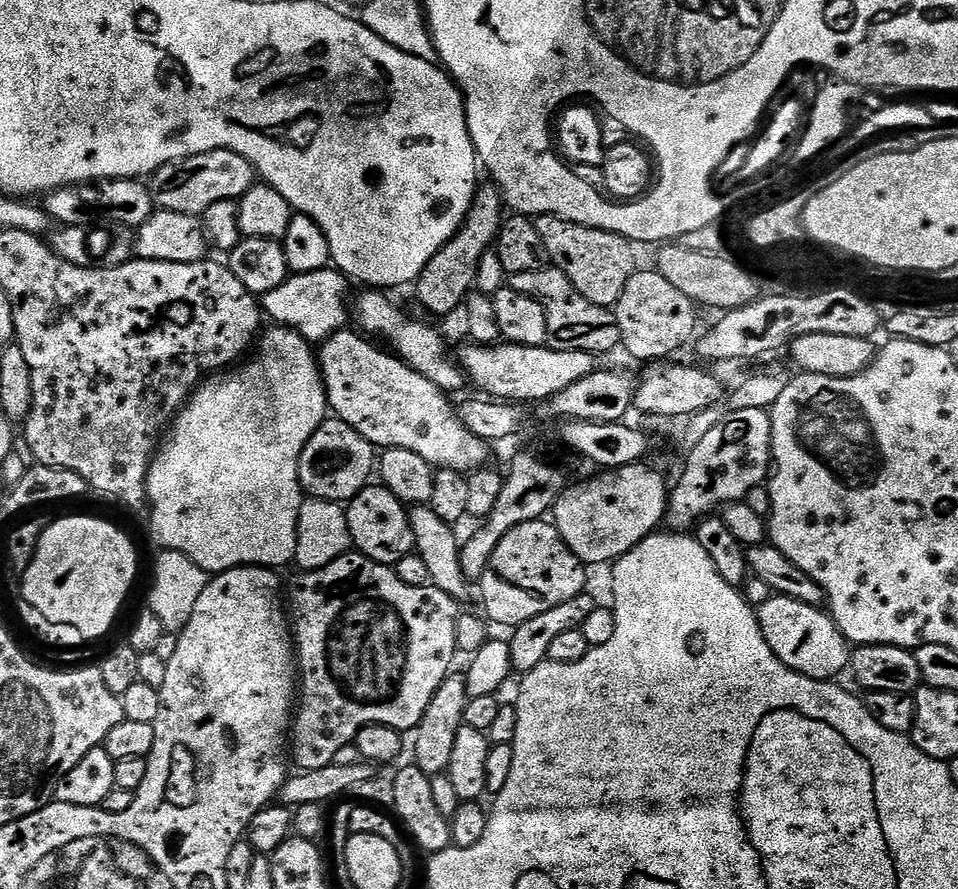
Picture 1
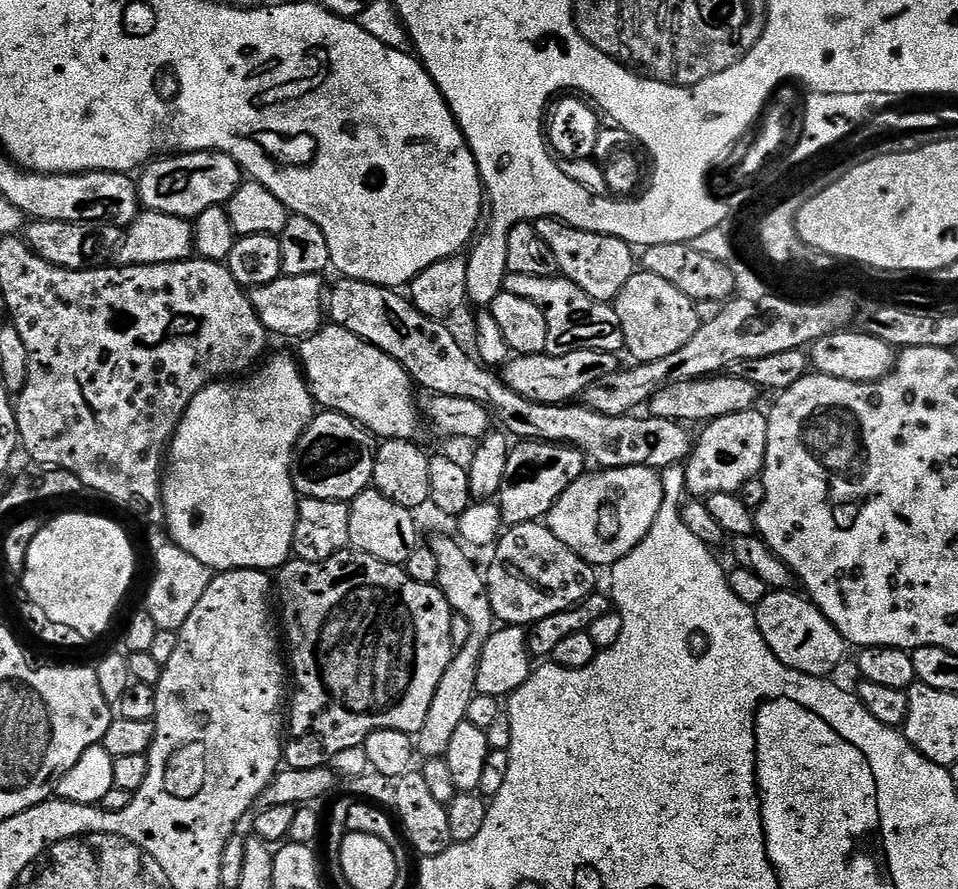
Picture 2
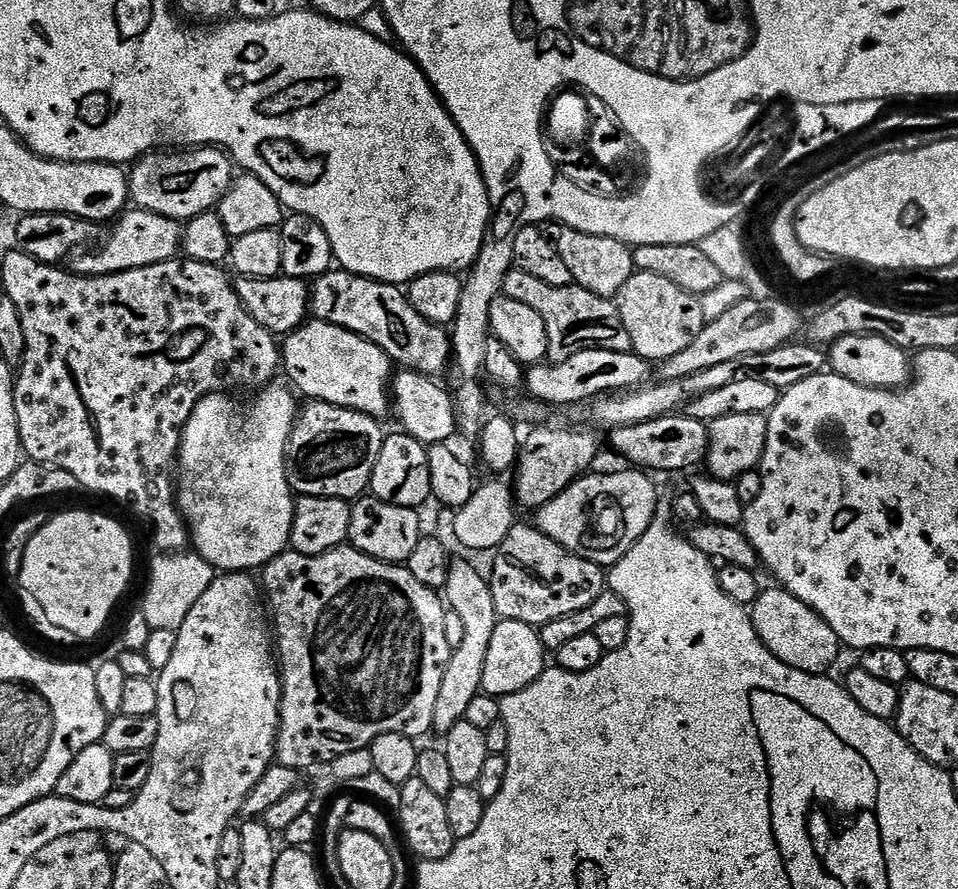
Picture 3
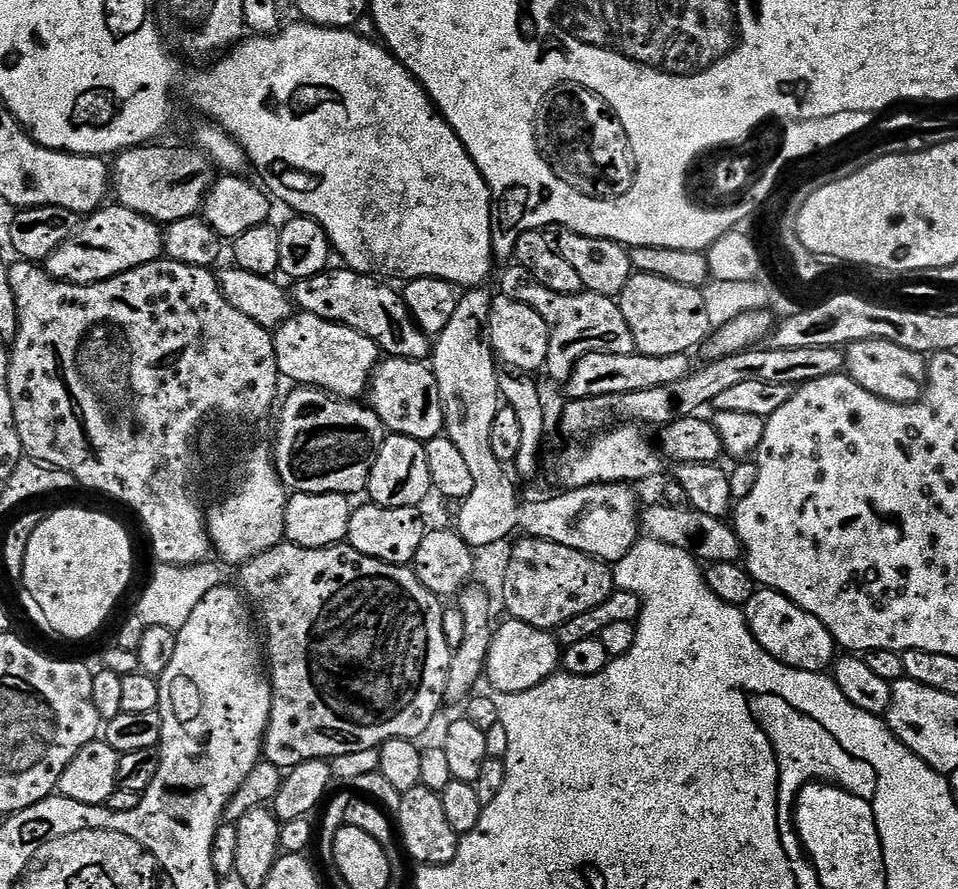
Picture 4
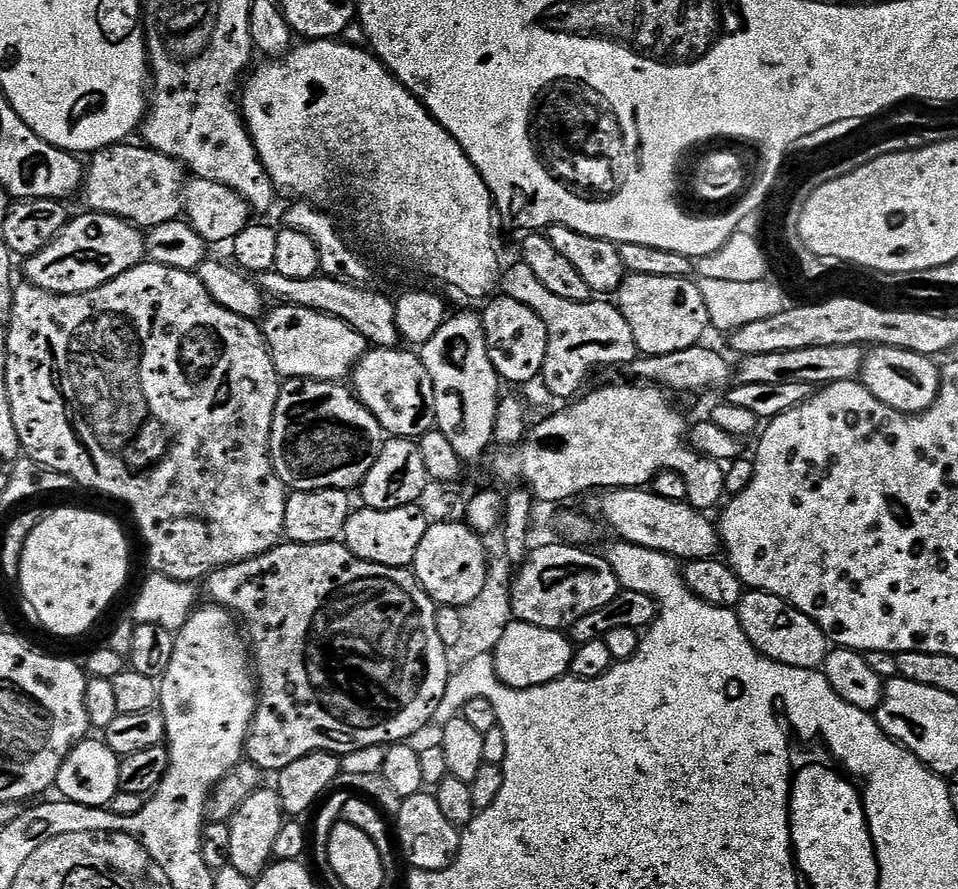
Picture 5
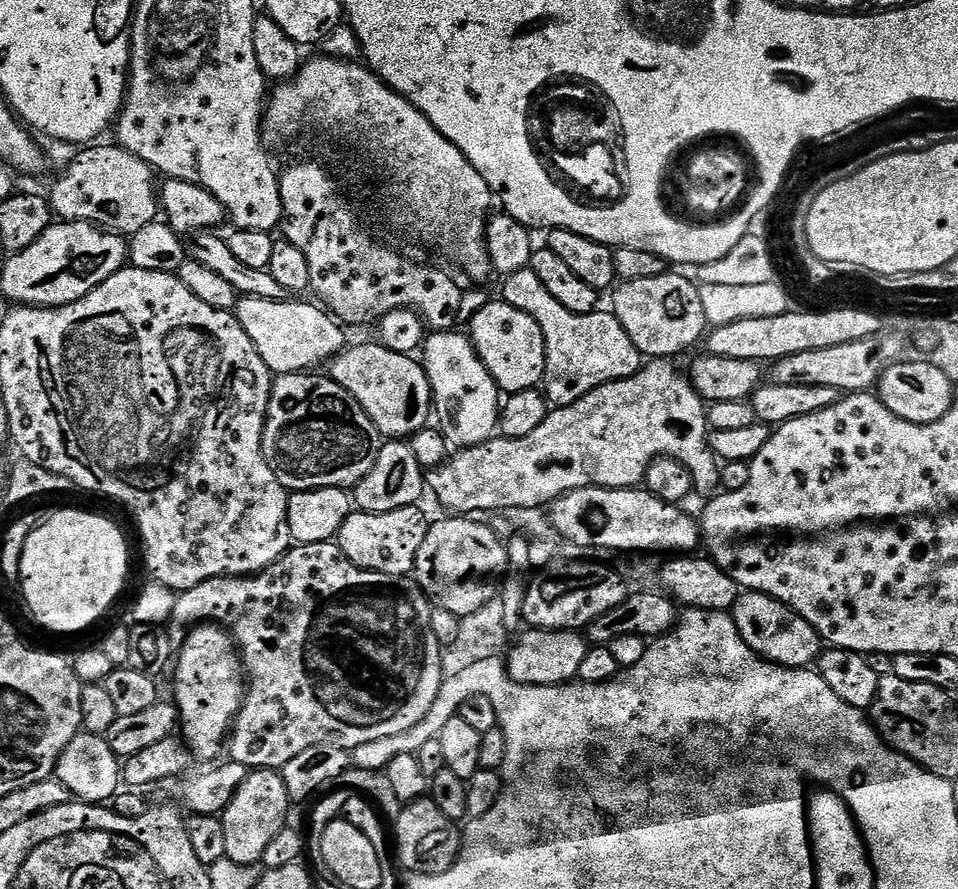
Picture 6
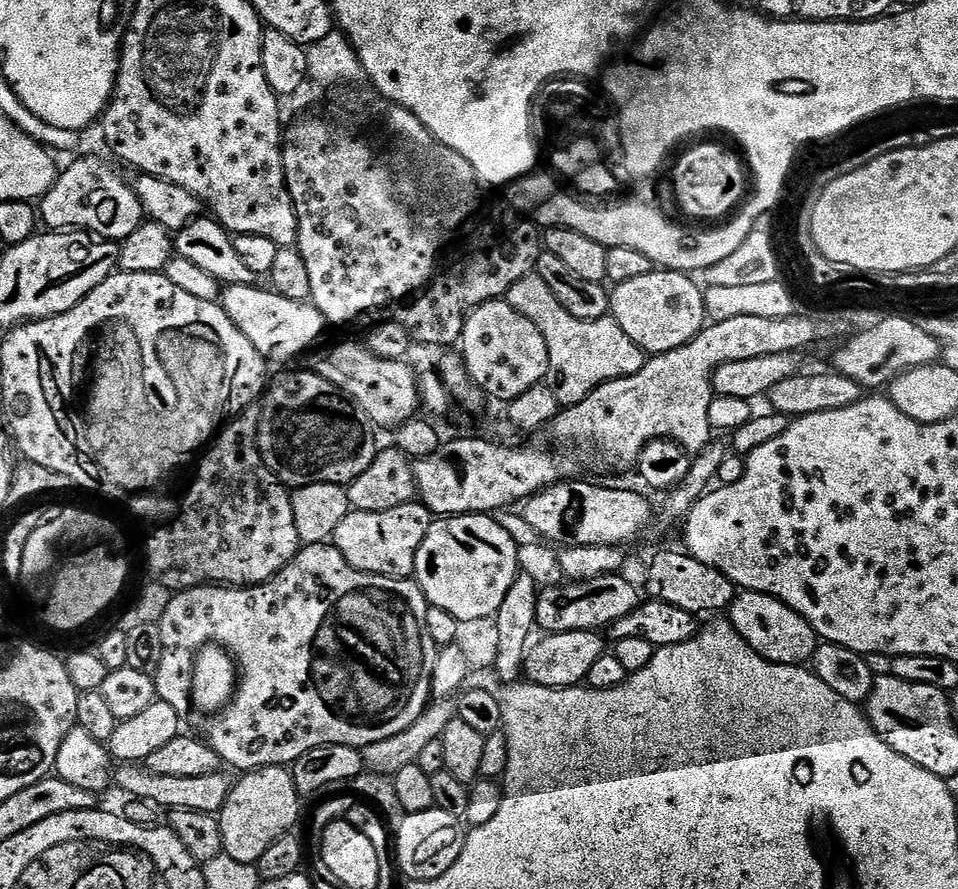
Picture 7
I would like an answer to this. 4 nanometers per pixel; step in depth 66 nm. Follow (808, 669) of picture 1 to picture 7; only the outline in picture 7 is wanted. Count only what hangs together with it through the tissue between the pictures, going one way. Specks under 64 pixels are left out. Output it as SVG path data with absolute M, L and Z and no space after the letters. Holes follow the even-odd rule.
M741 591L732 600L732 607L727 609L727 619L736 631L759 656L775 664L795 664L804 666L816 653L818 637L816 632L790 606L778 598L761 592Z

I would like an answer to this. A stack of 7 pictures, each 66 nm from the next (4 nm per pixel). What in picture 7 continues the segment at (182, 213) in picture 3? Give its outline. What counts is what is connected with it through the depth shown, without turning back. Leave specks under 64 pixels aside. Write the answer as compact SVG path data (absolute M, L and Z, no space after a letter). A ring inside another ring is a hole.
M81 155L68 169L57 175L54 186L38 201L38 216L48 230L87 230L105 242L130 238L140 224L145 223L144 207L135 187L128 184L96 156Z

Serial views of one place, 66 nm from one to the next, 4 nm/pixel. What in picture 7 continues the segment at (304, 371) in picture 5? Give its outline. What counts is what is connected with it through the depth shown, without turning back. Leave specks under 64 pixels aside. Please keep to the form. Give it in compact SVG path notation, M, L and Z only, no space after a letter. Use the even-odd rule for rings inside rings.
M230 284L223 289L222 307L234 322L234 326L238 326L238 330L242 330L242 334L246 334L246 338L250 338L250 342L256 347L258 354L264 356L265 361L277 360L278 363L284 364L287 360L294 359L295 356L302 355L301 357L303 357L305 354L311 353L319 345L316 343L319 342L324 328L326 329L326 321L321 312L310 302L282 298L267 287L264 287L265 289L260 287L256 284Z

